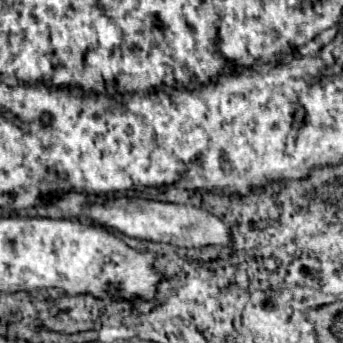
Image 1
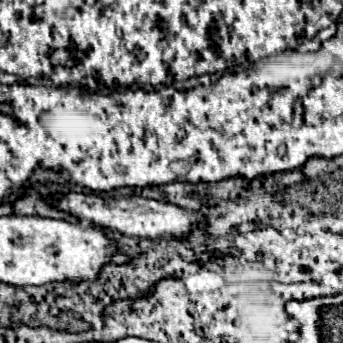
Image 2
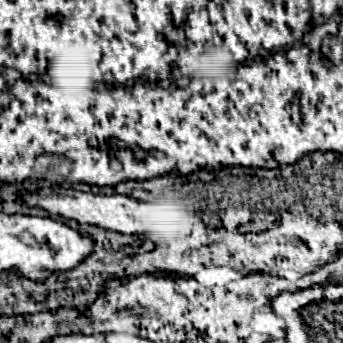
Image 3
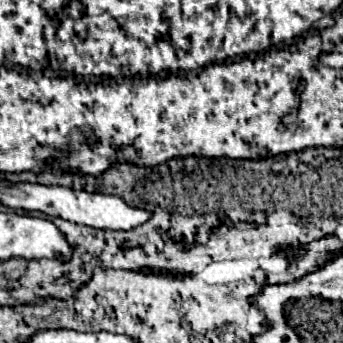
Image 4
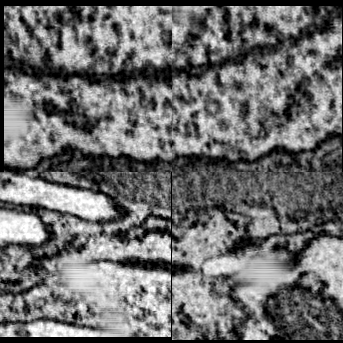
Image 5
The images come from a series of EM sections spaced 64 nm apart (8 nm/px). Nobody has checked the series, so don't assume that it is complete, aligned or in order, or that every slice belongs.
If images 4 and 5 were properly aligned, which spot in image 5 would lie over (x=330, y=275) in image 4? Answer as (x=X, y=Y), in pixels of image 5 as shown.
(x=329, y=271)

